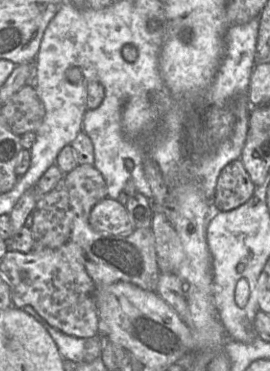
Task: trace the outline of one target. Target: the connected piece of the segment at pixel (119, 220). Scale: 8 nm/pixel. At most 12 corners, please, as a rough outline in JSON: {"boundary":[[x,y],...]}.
{"boundary":[[109,197],[89,216],[97,232],[129,235],[136,229],[126,208]]}

